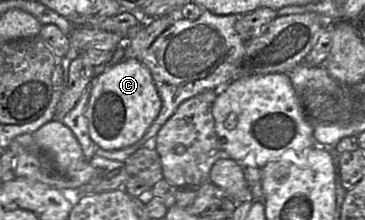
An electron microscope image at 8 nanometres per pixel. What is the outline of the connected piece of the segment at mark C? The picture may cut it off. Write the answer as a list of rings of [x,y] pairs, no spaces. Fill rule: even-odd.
[[[127,57],[92,81],[85,109],[89,135],[103,150],[118,150],[138,142],[158,116],[162,101],[151,71],[139,57]]]

